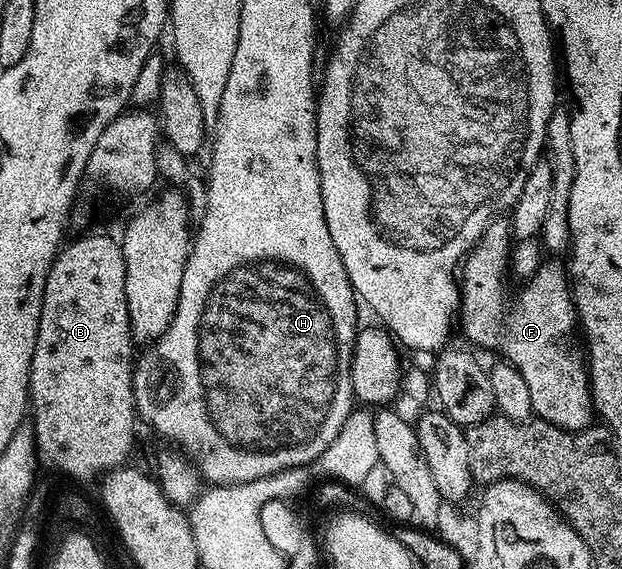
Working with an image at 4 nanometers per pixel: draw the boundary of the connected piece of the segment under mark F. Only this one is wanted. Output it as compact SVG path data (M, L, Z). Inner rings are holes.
M500 216L485 228L485 232L475 242L475 247L468 252L466 258L461 263L461 289L459 292L459 312L457 315L458 329L463 329L463 334L475 346L488 346L489 349L503 350L502 357L510 362L512 366L517 368L517 372L521 372L521 376L525 376L525 385L529 388L529 397L533 399L533 411L542 421L553 424L562 430L585 430L592 425L591 418L593 419L593 407L591 405L591 375L584 351L575 343L575 338L571 333L576 333L577 330L577 315L575 313L575 302L571 298L572 287L569 285L569 274L559 262L544 261L539 270L536 271L531 278L526 279L523 291L519 294L519 303L512 308L507 314L507 278L509 279L509 255L513 247L513 235L511 232L510 221L506 217Z

